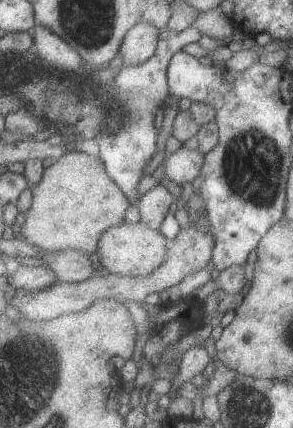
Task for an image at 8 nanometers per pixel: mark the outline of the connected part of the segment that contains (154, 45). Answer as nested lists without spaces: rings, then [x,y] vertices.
[[[143,20],[130,30],[122,46],[123,66],[146,63],[157,54],[162,31],[152,22]]]

